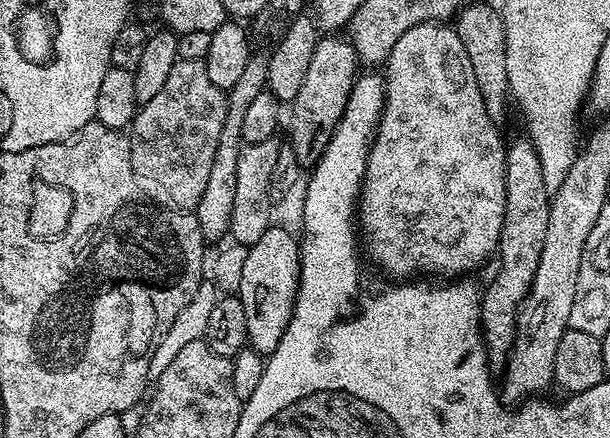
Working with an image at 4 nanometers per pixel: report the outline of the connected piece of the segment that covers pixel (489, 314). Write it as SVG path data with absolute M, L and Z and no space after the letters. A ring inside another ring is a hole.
M527 136L507 142L506 155L506 215L502 219L502 235L498 246L500 266L492 277L488 289L483 290L480 301L480 328L484 331L484 347L493 366L508 364L508 352L516 338L516 320L520 305L526 299L538 272L538 259L546 244L546 231L550 227L550 194L542 180L542 163L538 151Z

